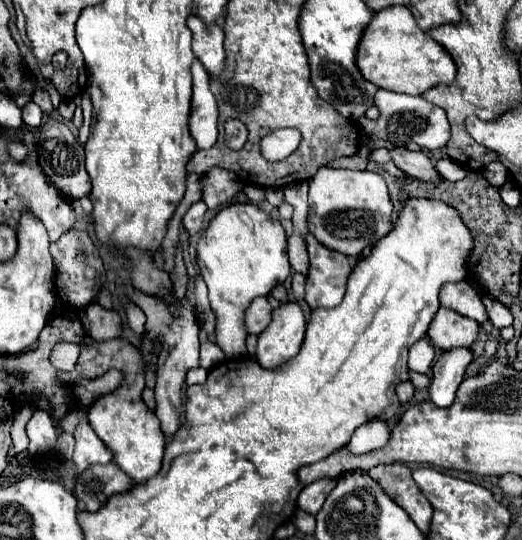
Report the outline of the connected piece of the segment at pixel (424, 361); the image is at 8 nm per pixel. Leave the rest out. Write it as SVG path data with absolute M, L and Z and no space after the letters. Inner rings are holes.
M420 339L412 345L410 349L410 361L408 361L412 371L418 373L430 373L432 365L434 365L434 349L428 343L428 339Z

